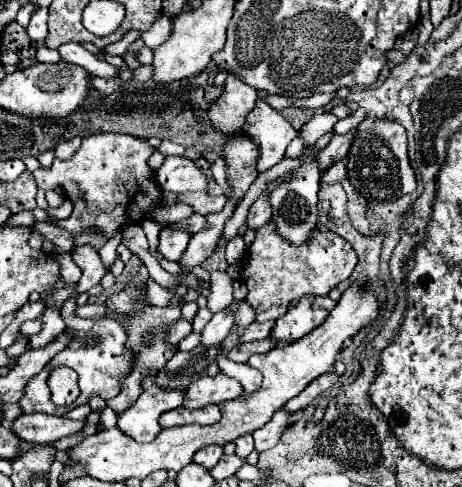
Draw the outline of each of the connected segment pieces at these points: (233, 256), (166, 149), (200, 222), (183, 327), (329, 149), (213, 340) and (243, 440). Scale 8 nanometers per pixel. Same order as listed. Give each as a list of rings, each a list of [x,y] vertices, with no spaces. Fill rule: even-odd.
[[[235,235],[235,237],[227,243],[227,247],[225,247],[227,265],[239,265],[241,255],[243,255],[243,247],[245,247],[245,243],[243,243],[243,237],[239,237],[239,235]]]
[[[163,141],[159,147],[157,147],[157,151],[161,151],[161,153],[165,153],[165,155],[185,155],[185,147],[183,145],[177,145],[177,143],[171,143],[171,141]]]
[[[193,215],[193,217],[189,217],[189,219],[185,219],[185,221],[179,221],[179,225],[185,229],[189,229],[191,233],[197,233],[197,231],[201,231],[203,227],[205,227],[205,217],[203,215]]]
[[[179,319],[179,321],[169,329],[167,341],[173,343],[173,345],[177,345],[177,343],[179,343],[183,337],[187,337],[189,333],[191,333],[191,323],[185,321],[185,319]]]
[[[349,131],[349,133],[345,133],[345,135],[333,135],[331,143],[319,153],[317,161],[319,161],[323,167],[329,167],[331,163],[341,161],[341,159],[349,153],[349,143],[353,143],[353,131]]]
[[[223,309],[223,311],[215,313],[213,319],[211,319],[211,321],[205,325],[205,329],[201,331],[201,341],[203,341],[203,345],[205,345],[205,347],[211,347],[211,345],[221,343],[221,341],[229,335],[233,323],[235,323],[233,311]]]
[[[249,433],[249,435],[241,435],[241,437],[237,437],[237,439],[235,439],[235,445],[237,445],[235,453],[237,453],[239,457],[245,459],[245,457],[253,451],[253,437],[251,437],[251,433]]]

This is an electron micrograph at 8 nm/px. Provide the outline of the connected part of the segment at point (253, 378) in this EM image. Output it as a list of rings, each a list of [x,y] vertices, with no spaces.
[[[224,349],[219,351],[217,357],[217,364],[221,372],[229,377],[235,377],[241,385],[243,385],[243,395],[251,395],[253,391],[259,391],[261,387],[261,373],[257,369],[253,369],[251,365],[245,365],[245,363],[233,363],[231,359],[226,357]]]

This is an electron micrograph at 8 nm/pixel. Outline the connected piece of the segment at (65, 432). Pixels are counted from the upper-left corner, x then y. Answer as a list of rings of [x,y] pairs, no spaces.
[[[45,413],[21,415],[13,421],[13,433],[27,443],[55,443],[63,437],[77,435],[85,429],[87,421],[71,421],[67,417],[55,417]]]

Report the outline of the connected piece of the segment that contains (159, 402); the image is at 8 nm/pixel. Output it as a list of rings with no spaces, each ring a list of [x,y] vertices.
[[[157,373],[141,381],[143,393],[139,399],[119,415],[119,429],[135,441],[151,441],[161,431],[159,417],[165,411],[179,409],[185,399],[183,389],[163,389],[157,385]]]

